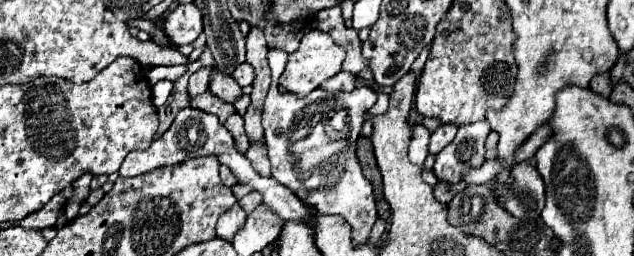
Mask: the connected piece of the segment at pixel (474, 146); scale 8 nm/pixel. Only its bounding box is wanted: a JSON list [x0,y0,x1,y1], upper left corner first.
[436,121,492,183]

